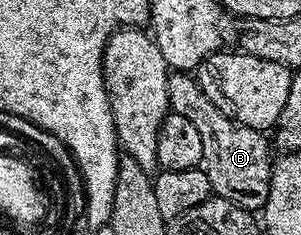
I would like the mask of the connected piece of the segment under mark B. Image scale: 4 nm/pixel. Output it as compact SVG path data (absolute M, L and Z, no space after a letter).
M171 71L167 74L167 104L170 112L177 115L185 115L185 119L189 119L193 123L193 127L197 127L197 131L201 134L201 147L203 148L202 168L206 169L209 175L209 183L211 184L211 192L216 197L224 197L225 200L231 201L235 205L248 211L262 210L263 205L267 201L269 195L269 187L271 186L271 170L272 166L267 165L267 145L269 149L269 141L267 141L262 132L257 129L250 129L244 125L238 125L231 117L225 114L212 101L207 98L205 91L200 87L198 80L190 72L187 71Z

